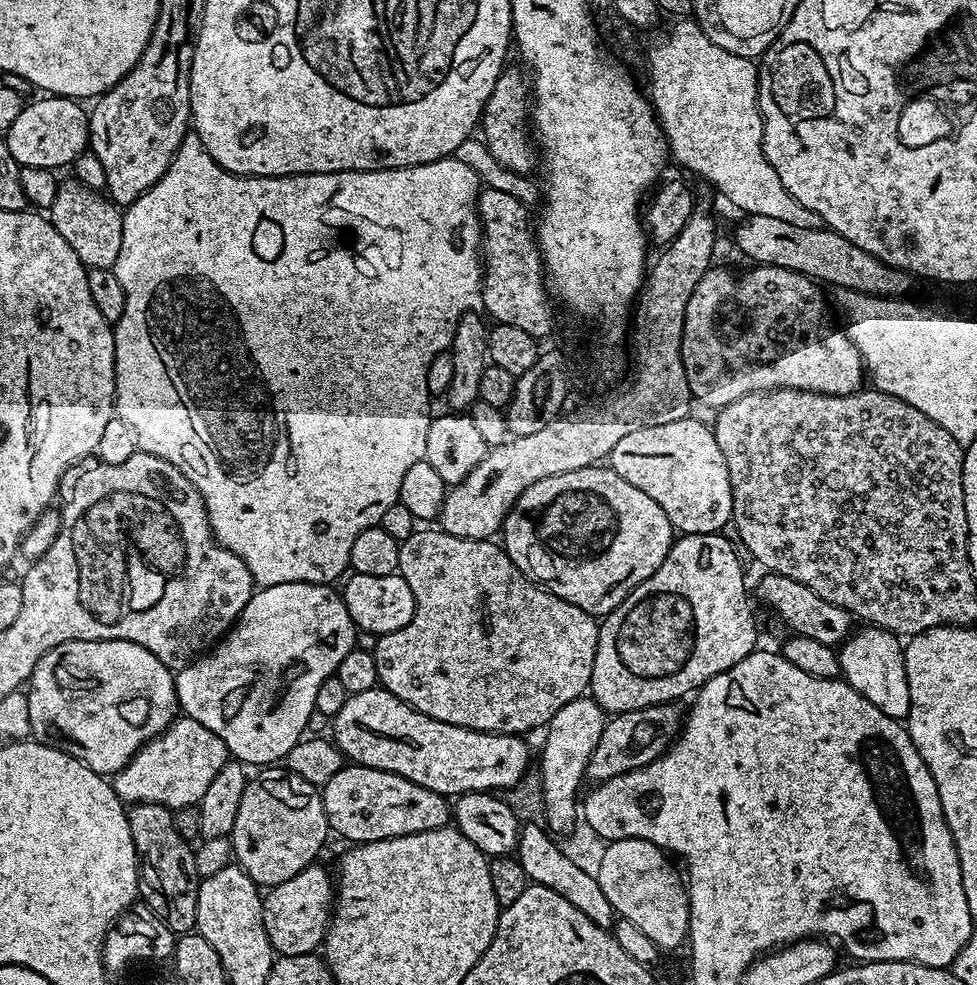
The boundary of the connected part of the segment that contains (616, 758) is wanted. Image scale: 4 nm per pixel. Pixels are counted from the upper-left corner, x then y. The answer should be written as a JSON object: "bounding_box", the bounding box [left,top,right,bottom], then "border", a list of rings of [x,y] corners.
{"bounding_box":[587,702,682,782],"border":[[[669,702],[613,715],[605,723],[602,738],[598,738],[598,746],[594,746],[594,754],[590,754],[587,779],[592,779],[592,782],[603,782],[621,776],[624,772],[638,770],[664,755],[682,731],[680,706],[679,703]]]}

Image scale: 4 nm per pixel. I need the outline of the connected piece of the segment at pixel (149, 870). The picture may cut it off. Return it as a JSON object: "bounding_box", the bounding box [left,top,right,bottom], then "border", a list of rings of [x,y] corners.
{"bounding_box":[127,804,201,934],"border":[[[133,804],[127,809],[130,822],[130,834],[134,838],[138,857],[138,896],[148,903],[147,911],[156,916],[174,934],[187,934],[196,926],[198,914],[198,890],[201,877],[196,875],[194,858],[196,853],[193,845],[184,840],[174,826],[173,809],[161,804]]]}

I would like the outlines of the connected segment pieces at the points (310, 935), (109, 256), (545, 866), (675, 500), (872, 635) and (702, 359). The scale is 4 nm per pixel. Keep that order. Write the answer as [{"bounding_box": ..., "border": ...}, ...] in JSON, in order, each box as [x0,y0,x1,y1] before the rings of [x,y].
[{"bounding_box":[263,862,334,956],"border":[[[317,862],[303,868],[294,878],[286,878],[278,886],[263,893],[264,925],[273,953],[282,956],[313,955],[323,945],[324,936],[332,919],[334,907],[334,880]]]},{"bounding_box":[50,178,124,269],"border":[[[75,178],[65,179],[58,186],[54,206],[50,209],[50,219],[54,230],[58,230],[58,234],[70,242],[70,250],[78,254],[85,268],[115,269],[118,250],[122,250],[124,213],[107,195],[82,186]]]},{"bounding_box":[514,823,614,929],"border":[[[543,823],[524,824],[521,827],[514,855],[522,870],[526,870],[529,881],[554,890],[554,894],[562,894],[562,898],[566,898],[566,902],[582,910],[582,914],[586,914],[590,922],[594,922],[600,928],[611,929],[614,924],[614,913],[604,888],[598,886],[595,876],[586,874],[585,871],[574,866],[564,853],[563,847],[559,843],[555,844],[551,839],[555,840]]]},{"bounding_box":[610,419,732,536],"border":[[[696,419],[638,430],[622,438],[610,457],[611,468],[630,486],[638,486],[642,494],[650,494],[670,518],[673,529],[686,536],[720,532],[729,527],[732,518],[732,487],[726,458],[722,458],[715,431]]]},{"bounding_box":[838,626,910,721],"border":[[[864,626],[861,632],[860,629],[853,631],[852,635],[839,645],[838,655],[843,679],[847,680],[851,688],[858,690],[858,694],[862,694],[870,702],[874,702],[874,706],[878,706],[882,714],[898,721],[903,721],[907,717],[910,710],[910,690],[904,669],[904,649],[895,632],[887,632],[885,628],[875,626]]]},{"bounding_box":[682,266,866,410],"border":[[[713,266],[706,274],[702,274],[702,282],[694,286],[694,294],[690,294],[690,302],[686,306],[686,318],[682,330],[682,366],[686,370],[686,382],[692,391],[693,401],[697,405],[705,404],[708,408],[719,410],[725,408],[730,402],[738,402],[738,398],[746,398],[748,394],[755,392],[773,392],[779,388],[793,388],[794,390],[806,390],[817,392],[823,396],[849,396],[852,392],[861,391],[863,380],[866,380],[866,369],[860,352],[852,345],[852,339],[843,331],[835,332],[828,328],[824,321],[824,296],[820,293],[821,285],[811,276],[804,276],[801,272],[791,272],[789,268],[774,268],[771,266],[752,266],[749,272],[741,276],[735,276],[728,268]]]}]

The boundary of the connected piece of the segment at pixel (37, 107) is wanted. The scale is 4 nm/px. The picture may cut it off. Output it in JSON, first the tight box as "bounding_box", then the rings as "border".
{"bounding_box":[6,94,89,170],"border":[[[48,94],[40,99],[44,100],[33,99],[25,103],[22,114],[14,118],[10,130],[6,133],[8,149],[21,166],[42,166],[60,170],[63,164],[64,167],[72,165],[89,147],[89,113],[83,103],[70,100],[67,96]]]}

